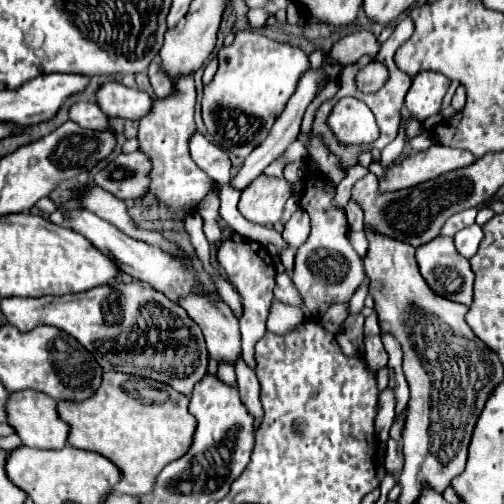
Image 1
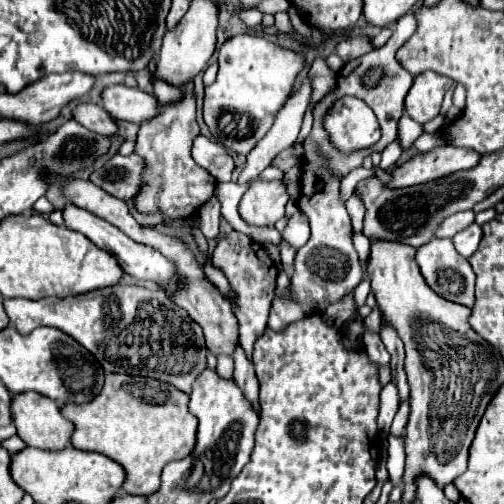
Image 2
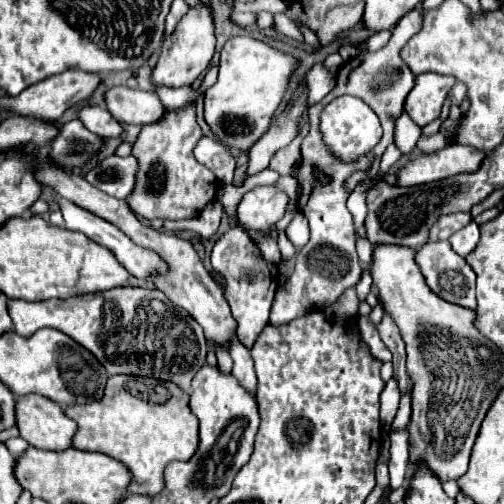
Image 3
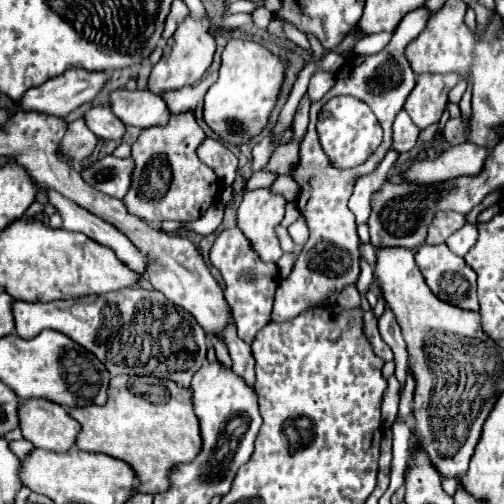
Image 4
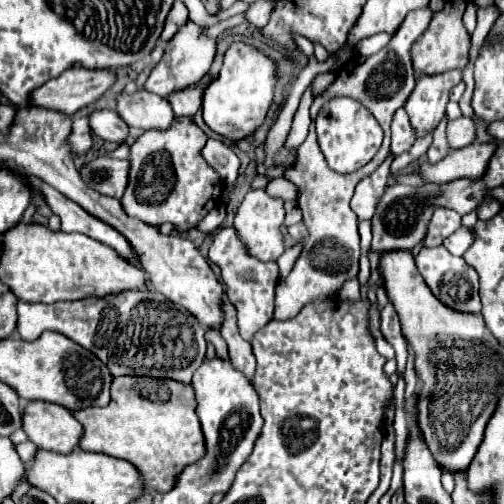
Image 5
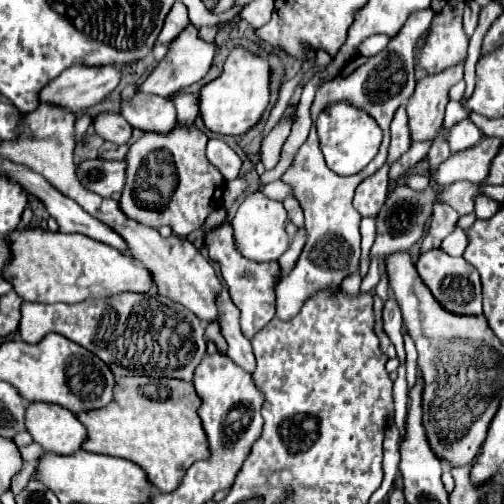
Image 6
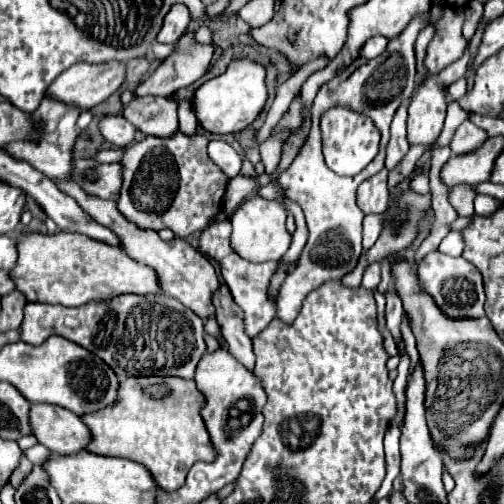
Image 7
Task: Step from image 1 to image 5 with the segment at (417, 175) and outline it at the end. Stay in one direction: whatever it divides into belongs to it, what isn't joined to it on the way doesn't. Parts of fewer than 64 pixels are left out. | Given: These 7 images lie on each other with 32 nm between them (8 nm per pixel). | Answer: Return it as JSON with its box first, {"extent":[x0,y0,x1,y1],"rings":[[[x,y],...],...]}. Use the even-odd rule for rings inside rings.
{"extent":[418,140,498,184],"rings":[[[498,140],[494,142],[474,142],[466,148],[452,150],[444,160],[438,164],[422,164],[418,174],[434,184],[448,184],[452,180],[468,178],[468,180],[480,180],[488,168],[488,160],[492,158],[496,150]]]}

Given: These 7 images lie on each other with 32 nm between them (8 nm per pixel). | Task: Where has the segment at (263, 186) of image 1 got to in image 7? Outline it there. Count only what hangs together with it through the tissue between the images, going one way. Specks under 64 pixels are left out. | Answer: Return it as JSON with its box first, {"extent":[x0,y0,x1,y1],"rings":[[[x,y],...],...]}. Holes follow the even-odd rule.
{"extent":[230,194,292,264],"rings":[[[254,194],[238,206],[238,210],[230,220],[232,220],[232,236],[230,236],[232,250],[248,262],[254,262],[254,264],[256,262],[262,264],[268,260],[278,262],[290,248],[292,236],[286,230],[286,212],[276,200],[264,200],[258,194]]]}

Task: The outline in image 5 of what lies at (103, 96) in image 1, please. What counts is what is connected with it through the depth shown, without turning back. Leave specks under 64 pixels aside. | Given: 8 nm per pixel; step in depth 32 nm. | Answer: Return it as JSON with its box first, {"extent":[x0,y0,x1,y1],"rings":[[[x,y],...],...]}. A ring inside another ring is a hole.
{"extent":[116,90,174,130],"rings":[[[142,90],[134,94],[120,94],[116,112],[126,120],[128,126],[140,130],[164,130],[174,118],[174,110],[166,98]]]}

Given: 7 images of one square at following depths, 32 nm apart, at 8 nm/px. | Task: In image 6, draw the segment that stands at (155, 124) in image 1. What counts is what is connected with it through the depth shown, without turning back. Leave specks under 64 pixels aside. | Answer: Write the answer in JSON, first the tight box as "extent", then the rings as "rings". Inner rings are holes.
{"extent":[120,126,224,238],"rings":[[[182,126],[174,128],[170,134],[144,134],[136,140],[126,154],[126,184],[120,210],[144,226],[170,226],[180,238],[204,228],[208,214],[220,206],[224,192],[224,176],[204,154],[206,140],[208,138],[198,128],[186,130]]]}

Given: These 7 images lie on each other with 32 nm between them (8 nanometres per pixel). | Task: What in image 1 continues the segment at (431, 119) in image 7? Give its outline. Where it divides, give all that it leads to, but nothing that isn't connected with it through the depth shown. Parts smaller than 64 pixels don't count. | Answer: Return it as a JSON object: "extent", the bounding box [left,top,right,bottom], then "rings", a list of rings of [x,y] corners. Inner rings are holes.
{"extent":[406,72,450,122],"rings":[[[420,72],[414,76],[412,86],[406,94],[406,108],[418,120],[424,122],[426,118],[440,112],[442,98],[450,86],[450,78],[440,72]]]}

